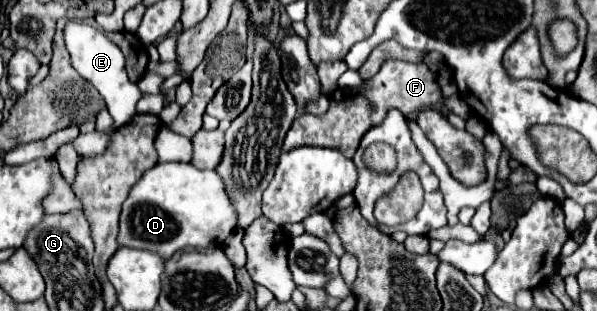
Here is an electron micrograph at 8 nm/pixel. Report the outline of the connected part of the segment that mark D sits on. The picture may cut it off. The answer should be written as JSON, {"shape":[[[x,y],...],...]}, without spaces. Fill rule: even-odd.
{"shape":[[[165,162],[145,170],[129,190],[119,220],[119,246],[141,248],[171,258],[187,246],[221,246],[235,230],[237,214],[215,170],[199,170],[193,164]]]}

